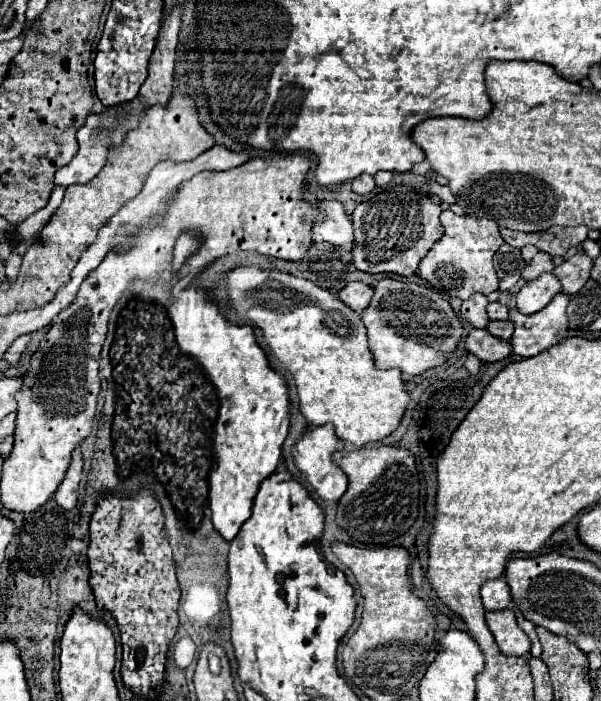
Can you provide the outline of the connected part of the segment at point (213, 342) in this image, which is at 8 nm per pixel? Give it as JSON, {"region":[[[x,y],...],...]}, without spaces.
{"region":[[[189,284],[171,300],[171,318],[177,346],[189,358],[197,358],[205,378],[217,386],[221,398],[217,426],[213,428],[213,466],[209,472],[211,520],[215,530],[231,542],[241,524],[251,516],[253,498],[265,478],[269,478],[281,458],[281,444],[289,428],[289,396],[285,380],[267,364],[257,346],[251,326],[235,326],[223,320],[217,306]]]}

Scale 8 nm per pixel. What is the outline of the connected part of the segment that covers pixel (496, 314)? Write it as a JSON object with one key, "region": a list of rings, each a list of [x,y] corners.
{"region":[[[491,302],[487,306],[487,314],[489,314],[489,320],[507,320],[507,306],[499,302]]]}

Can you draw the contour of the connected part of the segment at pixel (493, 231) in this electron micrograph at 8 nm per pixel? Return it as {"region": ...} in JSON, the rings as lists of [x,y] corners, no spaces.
{"region":[[[451,210],[441,212],[443,238],[433,244],[429,254],[419,264],[417,274],[433,288],[445,296],[455,296],[469,300],[473,294],[481,292],[489,296],[499,288],[499,280],[493,268],[493,256],[503,244],[499,228],[493,220],[477,220],[469,216],[457,216]]]}

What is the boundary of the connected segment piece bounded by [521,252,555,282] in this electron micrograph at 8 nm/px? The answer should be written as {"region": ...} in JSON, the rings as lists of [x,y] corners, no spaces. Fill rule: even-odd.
{"region":[[[537,252],[535,254],[535,258],[529,262],[529,264],[525,264],[525,268],[523,268],[523,272],[521,272],[521,278],[525,280],[525,282],[529,282],[529,280],[535,280],[539,274],[543,274],[543,272],[551,272],[555,266],[553,266],[553,262],[551,262],[551,256],[547,254],[547,252]]]}

